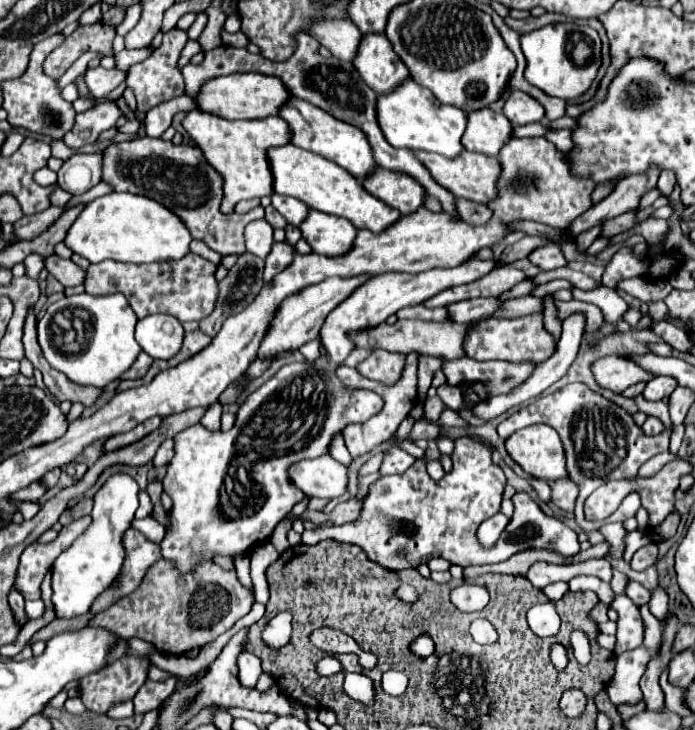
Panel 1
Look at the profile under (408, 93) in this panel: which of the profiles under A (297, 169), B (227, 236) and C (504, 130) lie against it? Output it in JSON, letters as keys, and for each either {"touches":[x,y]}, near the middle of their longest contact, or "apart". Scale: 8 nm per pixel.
{"A":"apart","B":"apart","C":{"touches":[463,131]}}

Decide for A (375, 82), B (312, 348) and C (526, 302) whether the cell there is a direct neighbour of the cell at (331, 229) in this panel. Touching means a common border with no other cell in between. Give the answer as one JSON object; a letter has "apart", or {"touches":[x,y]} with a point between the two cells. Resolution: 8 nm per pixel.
{"A":"apart","B":"apart","C":"apart"}

